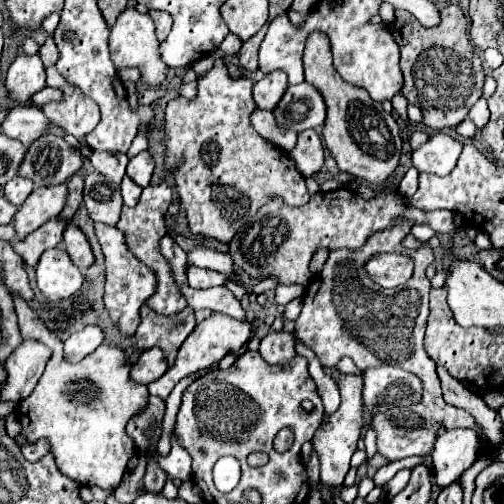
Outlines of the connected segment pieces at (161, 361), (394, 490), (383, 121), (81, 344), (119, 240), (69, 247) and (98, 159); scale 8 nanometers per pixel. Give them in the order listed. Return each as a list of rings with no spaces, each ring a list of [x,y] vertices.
[[[150,348],[140,354],[138,362],[132,366],[130,376],[138,384],[150,384],[150,382],[158,380],[166,370],[168,370],[168,362],[166,362],[162,350]]]
[[[402,468],[400,472],[396,472],[396,476],[384,486],[384,496],[382,496],[382,502],[388,498],[388,496],[394,496],[398,494],[406,484],[408,484],[408,478],[410,478],[410,468]]]
[[[312,32],[308,36],[304,50],[304,76],[306,82],[318,88],[324,98],[326,122],[322,136],[338,168],[370,186],[384,186],[396,172],[402,154],[402,138],[396,120],[382,108],[380,102],[374,102],[364,88],[344,82],[338,72],[334,72],[326,34]]]
[[[86,326],[84,330],[72,334],[64,342],[64,358],[68,362],[80,362],[88,354],[92,354],[104,342],[104,334],[98,326]]]
[[[94,224],[96,228],[96,236],[98,242],[102,246],[104,258],[106,258],[106,292],[104,292],[104,304],[108,312],[118,310],[120,318],[116,320],[118,330],[124,336],[132,336],[140,324],[140,308],[144,304],[144,300],[148,296],[152,296],[154,292],[154,274],[150,272],[150,268],[142,266],[140,260],[128,250],[126,242],[124,242],[124,234],[114,228],[114,226],[106,226],[106,224]]]
[[[72,222],[64,230],[64,250],[80,270],[86,270],[88,266],[94,264],[94,256],[84,232]]]
[[[92,152],[90,156],[92,166],[104,174],[108,180],[120,184],[124,172],[126,172],[126,164],[128,164],[128,156],[122,152]]]

